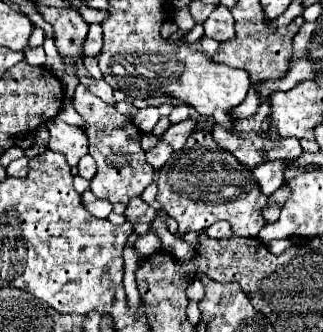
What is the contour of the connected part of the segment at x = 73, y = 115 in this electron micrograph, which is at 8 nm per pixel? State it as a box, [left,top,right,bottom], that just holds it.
[57,100,85,126]

